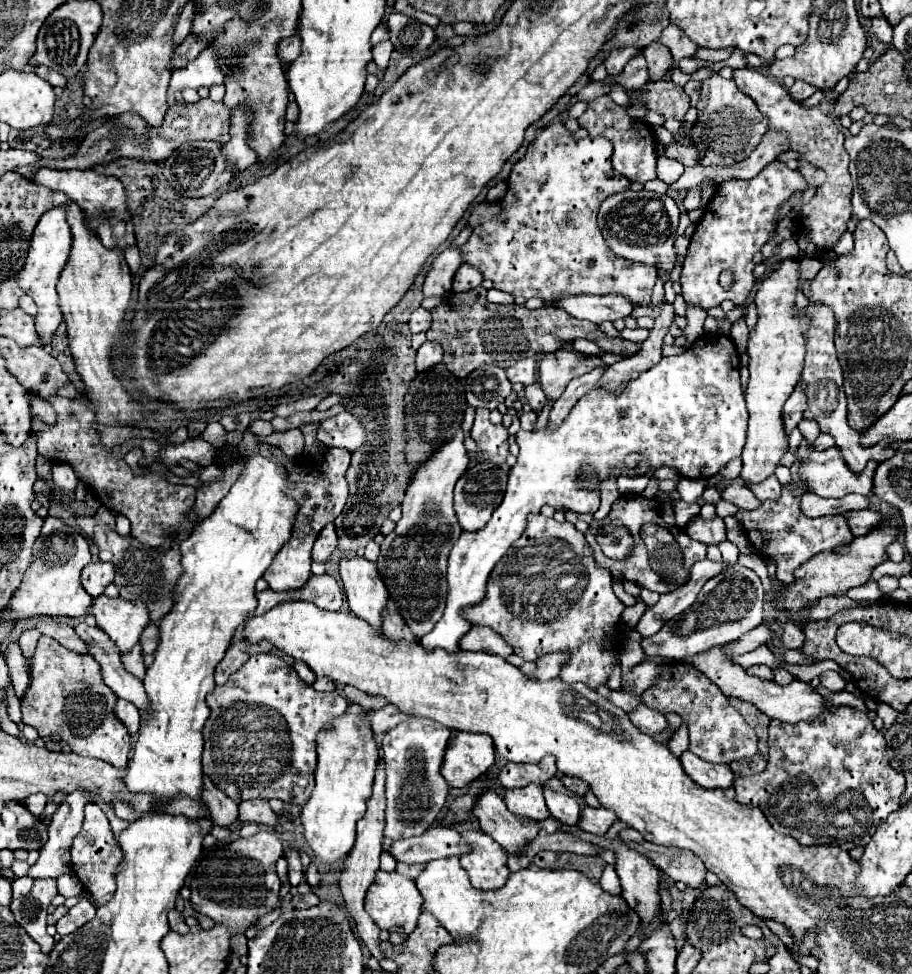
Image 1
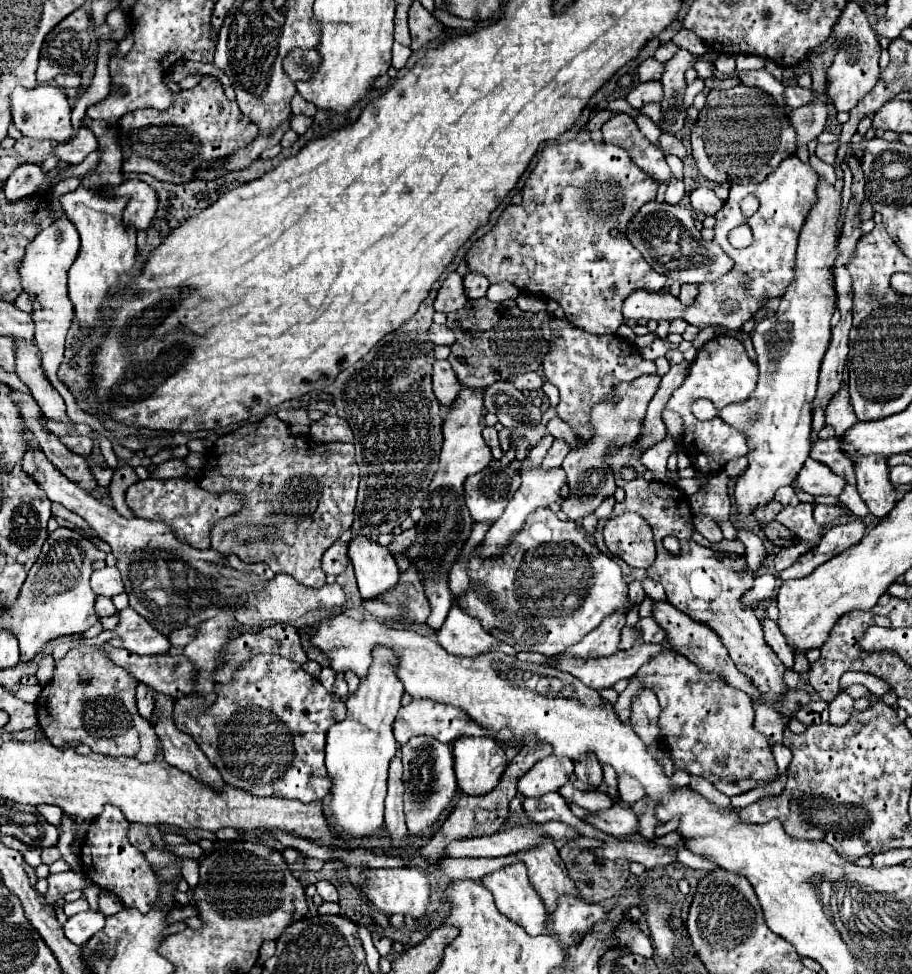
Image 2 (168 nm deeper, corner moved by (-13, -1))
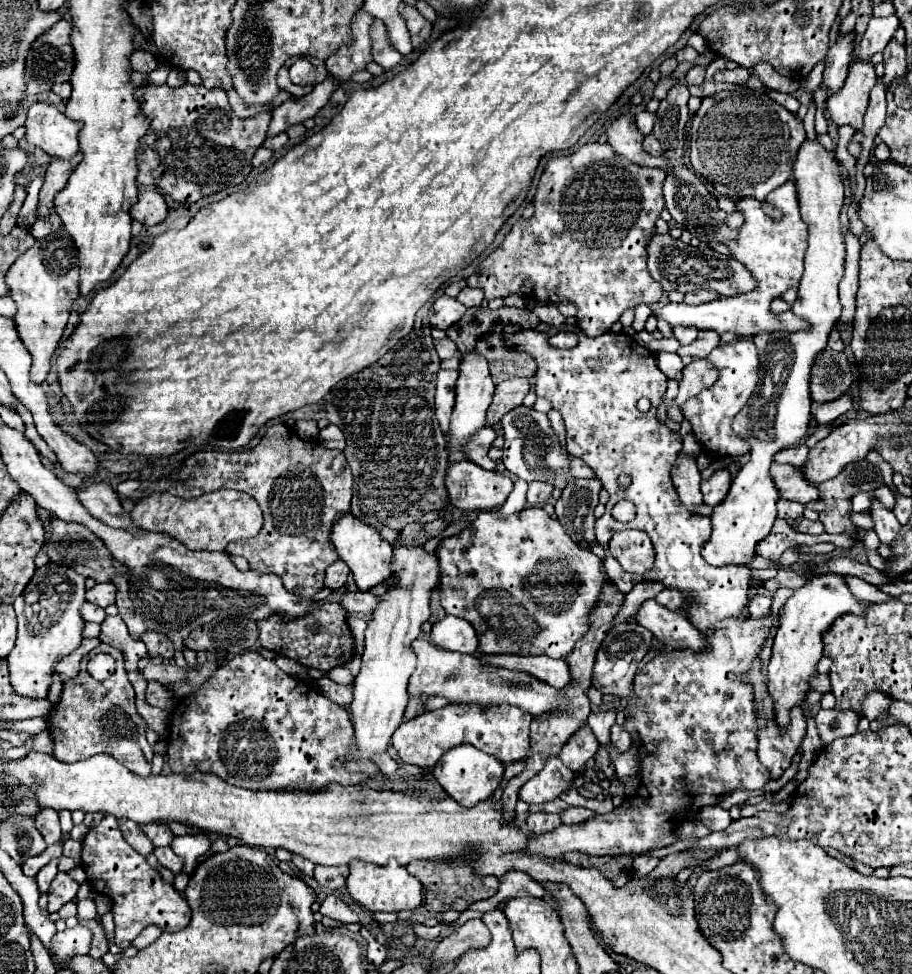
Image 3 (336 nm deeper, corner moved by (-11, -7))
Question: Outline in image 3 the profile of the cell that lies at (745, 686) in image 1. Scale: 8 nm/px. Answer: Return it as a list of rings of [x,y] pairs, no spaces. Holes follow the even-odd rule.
[[[647,599],[635,619],[647,627],[657,641],[671,649],[691,649],[695,653],[707,649],[705,635],[701,635],[695,627],[689,627],[685,615],[661,607],[655,599]]]

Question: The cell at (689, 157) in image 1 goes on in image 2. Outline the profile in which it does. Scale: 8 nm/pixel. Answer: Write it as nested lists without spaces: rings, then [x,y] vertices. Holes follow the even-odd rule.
[[[661,133],[657,147],[659,147],[665,155],[677,155],[679,159],[685,159],[685,157],[687,157],[687,149],[685,149],[683,143],[681,143],[677,137],[673,137],[673,135]]]

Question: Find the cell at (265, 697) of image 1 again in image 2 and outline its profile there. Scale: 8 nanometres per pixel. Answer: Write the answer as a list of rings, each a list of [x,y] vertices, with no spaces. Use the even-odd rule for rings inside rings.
[[[259,655],[251,657],[235,673],[235,681],[217,685],[217,701],[203,713],[203,697],[181,697],[175,701],[173,719],[179,731],[191,735],[213,767],[221,773],[223,781],[249,791],[253,795],[275,795],[297,801],[323,799],[331,789],[331,779],[325,769],[325,733],[327,729],[345,717],[347,709],[341,699],[331,695],[319,679],[311,677],[301,669],[299,663],[281,655]]]

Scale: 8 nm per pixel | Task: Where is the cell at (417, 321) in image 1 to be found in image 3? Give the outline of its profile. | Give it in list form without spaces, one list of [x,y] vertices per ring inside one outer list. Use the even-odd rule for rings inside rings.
[[[443,337],[443,339],[435,339],[435,351],[441,359],[449,359],[457,353],[457,345],[449,339],[449,337]]]

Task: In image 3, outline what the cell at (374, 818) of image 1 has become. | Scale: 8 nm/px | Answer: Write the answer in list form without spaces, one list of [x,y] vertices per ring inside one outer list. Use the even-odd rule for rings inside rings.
[[[315,865],[315,875],[313,875],[325,889],[337,891],[339,883],[345,883],[349,877],[349,867],[347,865],[337,865],[337,867],[327,867],[327,865]]]

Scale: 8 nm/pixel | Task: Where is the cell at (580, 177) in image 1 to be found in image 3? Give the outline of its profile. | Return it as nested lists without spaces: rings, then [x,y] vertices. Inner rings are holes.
[[[585,143],[583,147],[579,147],[575,153],[571,155],[565,155],[565,157],[551,157],[543,169],[543,175],[539,179],[539,185],[537,185],[537,193],[535,193],[535,199],[533,199],[533,209],[535,213],[529,217],[529,219],[519,219],[511,231],[505,235],[503,243],[487,257],[479,263],[477,271],[467,279],[467,285],[469,287],[479,287],[485,291],[485,299],[491,301],[495,297],[507,297],[511,293],[517,293],[517,295],[523,295],[527,299],[539,299],[541,303],[561,303],[561,301],[571,301],[575,307],[577,307],[577,319],[579,319],[579,327],[581,331],[587,335],[587,337],[597,337],[597,335],[603,335],[605,331],[611,329],[611,325],[615,321],[619,321],[621,313],[625,309],[631,309],[631,307],[637,307],[641,303],[647,303],[647,305],[653,305],[661,299],[663,295],[663,287],[649,275],[647,271],[647,263],[645,263],[645,243],[649,239],[649,235],[653,235],[655,231],[655,221],[657,217],[661,215],[663,207],[665,207],[665,199],[663,199],[663,181],[665,181],[665,173],[661,173],[661,169],[649,169],[649,167],[641,167],[641,165],[633,165],[629,163],[627,159],[621,159],[619,155],[613,153],[613,149],[605,143],[605,145],[599,145],[599,143]]]

